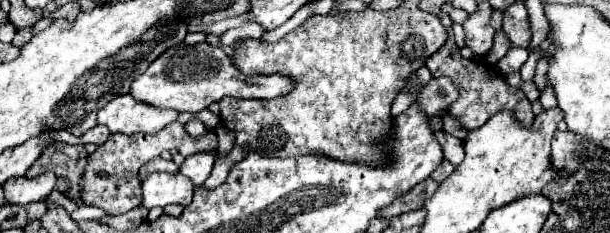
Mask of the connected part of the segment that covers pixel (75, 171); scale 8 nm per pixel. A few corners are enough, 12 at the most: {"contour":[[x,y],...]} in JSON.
{"contour":[[50,145],[26,177],[54,171],[70,181],[78,201],[78,179],[88,163],[84,145]]}

